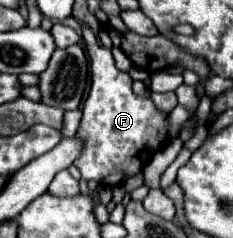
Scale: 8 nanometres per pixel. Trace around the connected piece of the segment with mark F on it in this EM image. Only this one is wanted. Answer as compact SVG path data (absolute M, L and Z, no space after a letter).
M81 24L81 30L91 58L91 90L83 104L83 120L77 130L77 136L85 140L85 146L83 154L75 160L75 166L85 180L97 180L103 186L117 186L135 176L167 142L167 114L157 110L151 98L135 96L131 76L115 66L111 50L97 44L97 38L87 24Z

